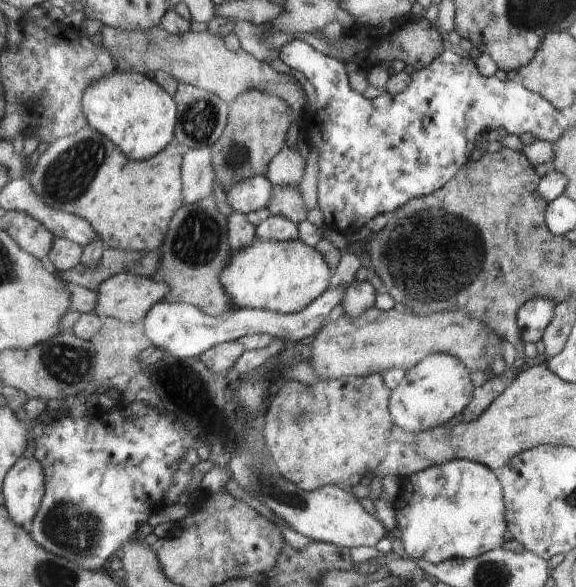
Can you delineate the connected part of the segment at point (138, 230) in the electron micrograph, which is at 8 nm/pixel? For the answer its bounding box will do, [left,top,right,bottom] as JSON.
[30,126,184,252]

